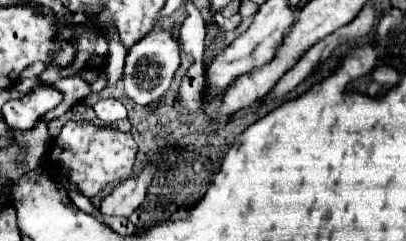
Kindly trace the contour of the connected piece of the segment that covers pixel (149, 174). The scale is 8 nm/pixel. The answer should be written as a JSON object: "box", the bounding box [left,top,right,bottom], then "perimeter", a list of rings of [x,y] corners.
{"box":[100,162,156,216],"perimeter":[[[148,162],[138,178],[128,178],[116,186],[100,204],[102,216],[130,216],[146,198],[146,188],[156,172],[156,164]]]}

